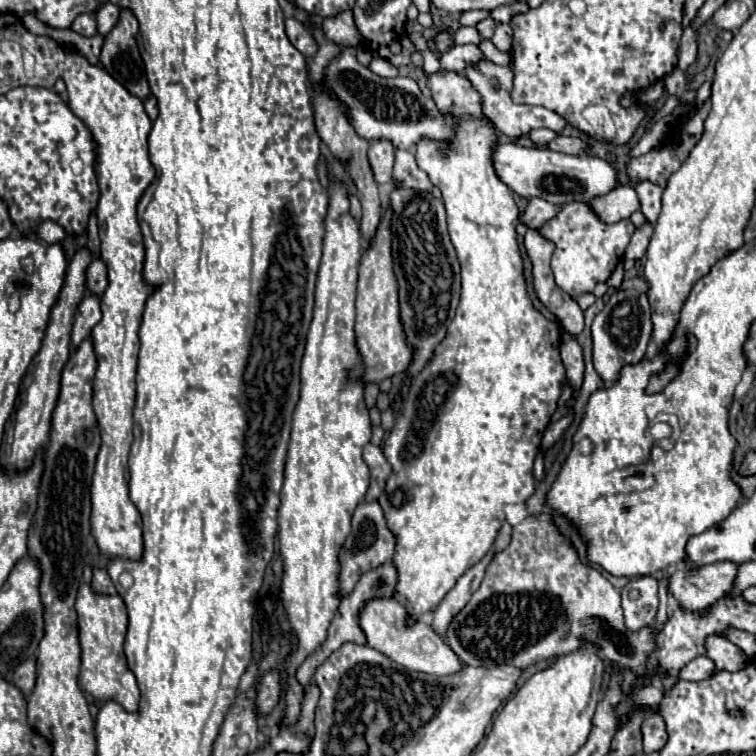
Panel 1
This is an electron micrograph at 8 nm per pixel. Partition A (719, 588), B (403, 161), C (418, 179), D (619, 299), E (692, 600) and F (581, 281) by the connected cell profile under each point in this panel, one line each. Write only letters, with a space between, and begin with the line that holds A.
A E
B C
D
F

